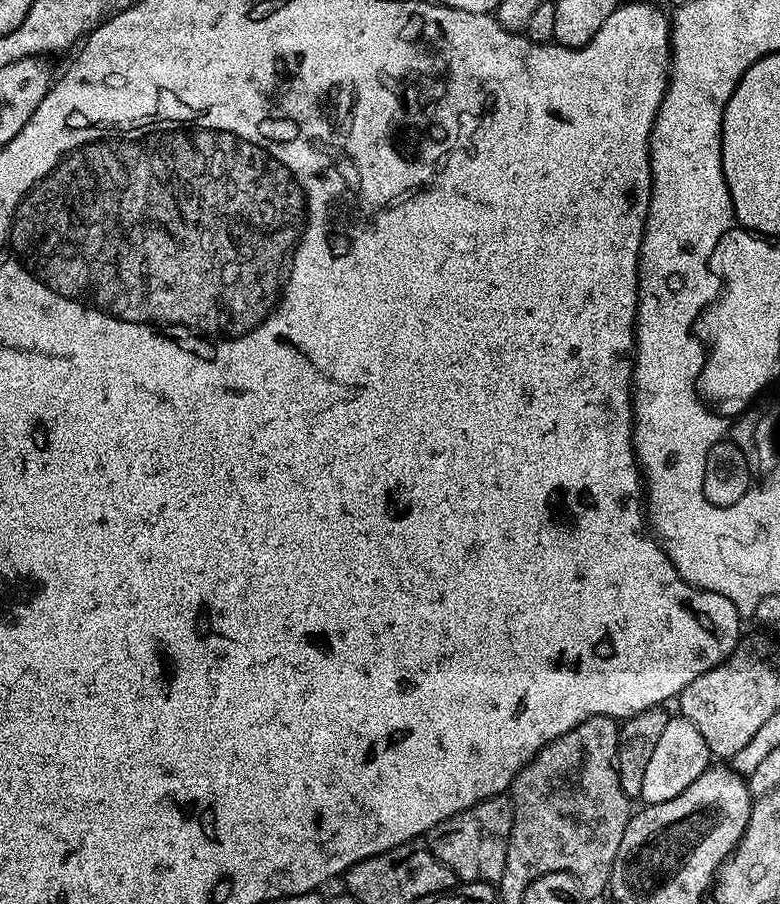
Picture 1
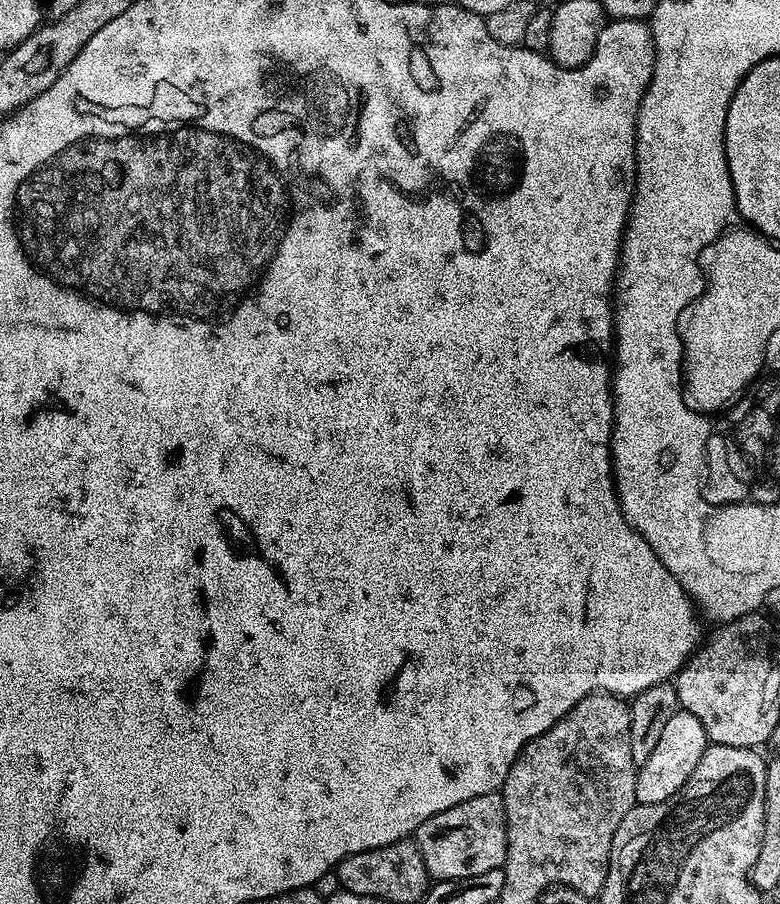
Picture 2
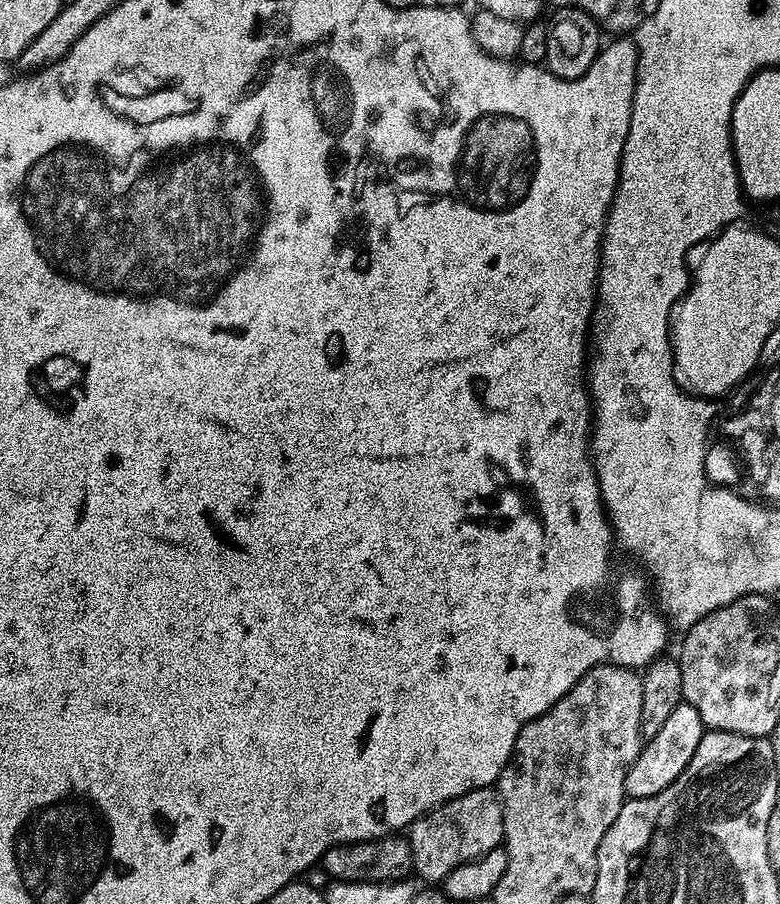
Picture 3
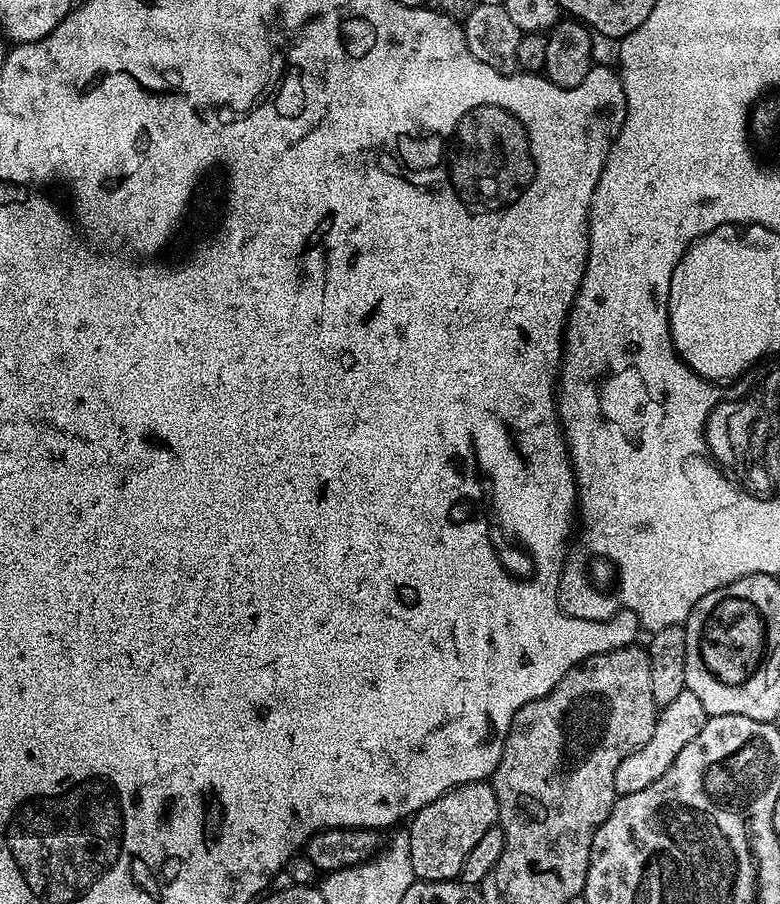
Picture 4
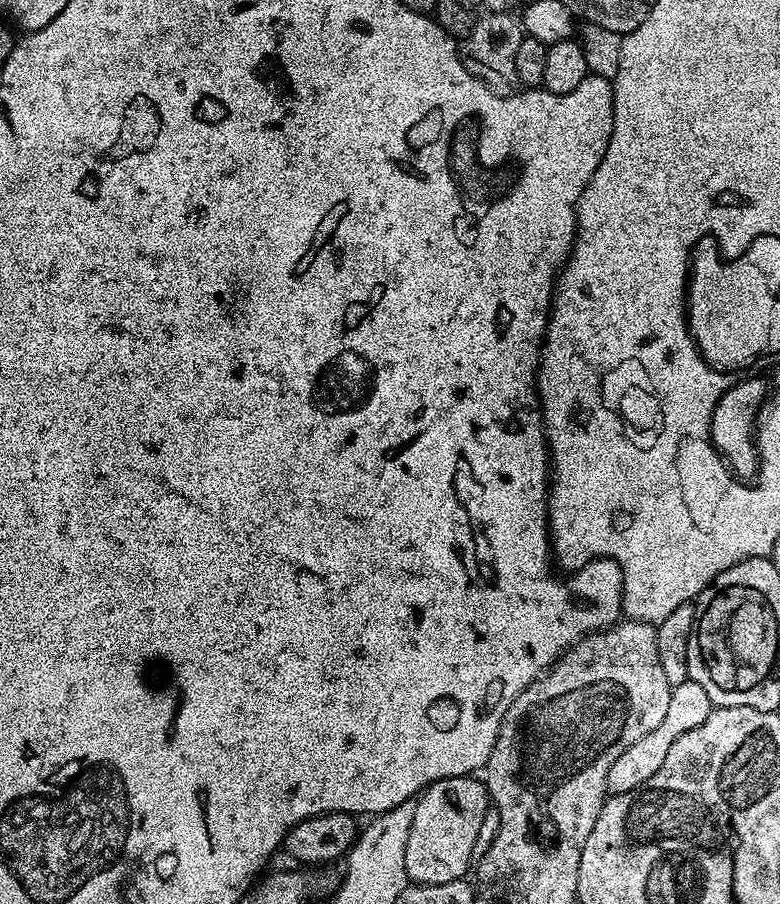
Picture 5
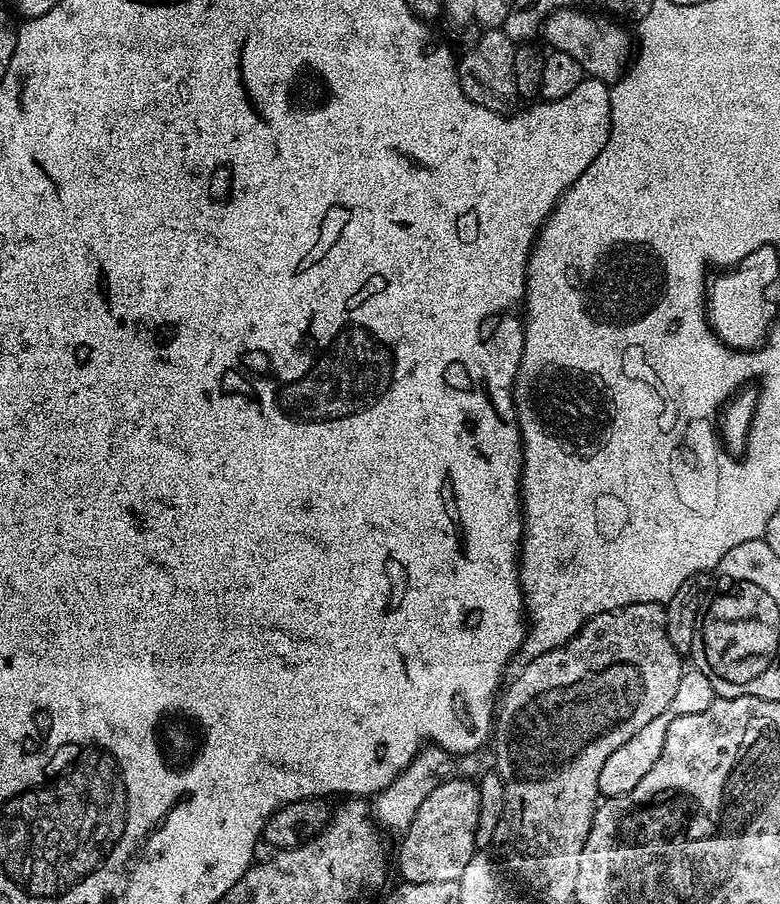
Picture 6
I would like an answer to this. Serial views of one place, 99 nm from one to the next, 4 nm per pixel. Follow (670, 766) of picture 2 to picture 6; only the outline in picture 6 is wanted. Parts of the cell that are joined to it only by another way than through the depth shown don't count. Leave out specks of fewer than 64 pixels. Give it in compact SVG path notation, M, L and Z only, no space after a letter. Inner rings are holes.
M694 666L684 671L678 682L678 690L674 690L674 698L670 698L670 706L667 710L658 714L658 718L654 718L654 722L642 726L642 730L638 730L638 734L634 734L634 738L629 738L624 745L618 746L618 750L614 750L614 754L610 754L610 758L606 758L606 763L598 773L598 790L601 797L621 796L634 790L634 786L638 786L638 782L642 782L642 778L646 778L650 766L654 766L654 762L658 762L658 754L662 754L662 746L666 742L666 730L674 717L702 714L702 710L706 710L706 706L713 704L717 698L714 686L710 686L710 678L706 678L706 674L702 674Z

